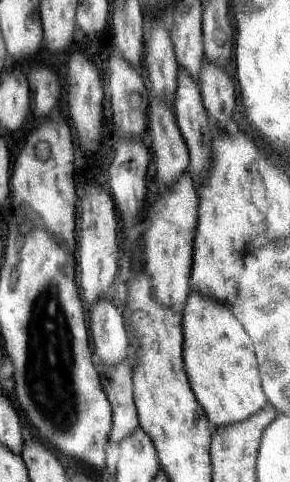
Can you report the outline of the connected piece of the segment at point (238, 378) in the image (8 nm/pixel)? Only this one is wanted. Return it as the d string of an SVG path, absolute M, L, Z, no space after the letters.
M191 291L183 313L185 370L210 427L233 426L268 405L252 340L230 309L218 300Z

